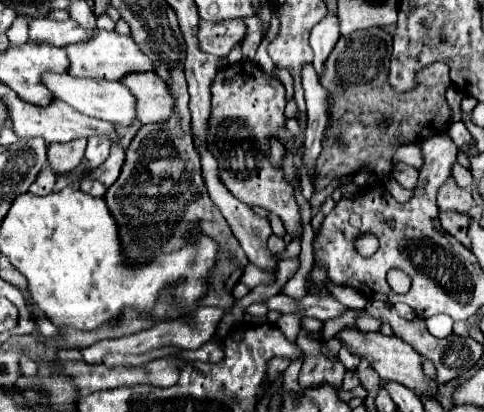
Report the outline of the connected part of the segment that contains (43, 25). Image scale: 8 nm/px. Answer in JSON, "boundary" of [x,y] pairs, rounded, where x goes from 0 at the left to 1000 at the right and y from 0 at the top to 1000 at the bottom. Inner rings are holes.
{"boundary":[[[105,44],[89,49],[64,49],[60,53],[60,97],[64,102],[101,102],[110,112],[138,112],[171,97],[171,68],[155,58],[151,49],[118,53]]]}

